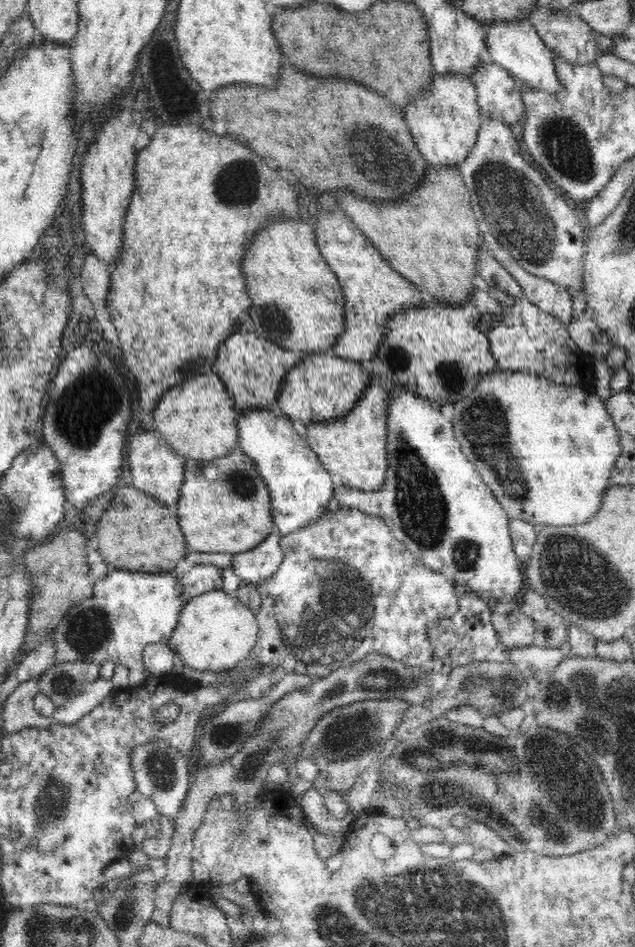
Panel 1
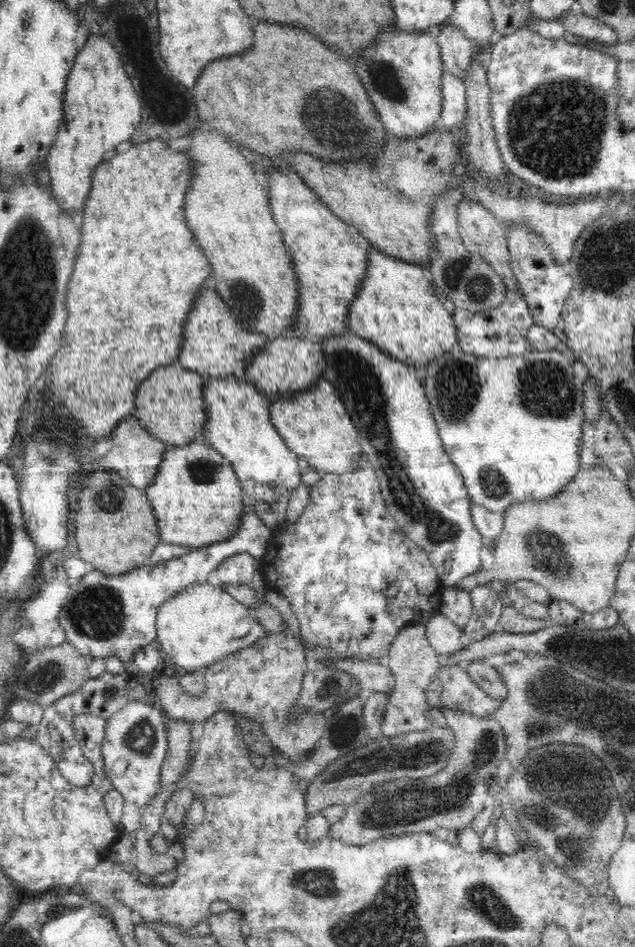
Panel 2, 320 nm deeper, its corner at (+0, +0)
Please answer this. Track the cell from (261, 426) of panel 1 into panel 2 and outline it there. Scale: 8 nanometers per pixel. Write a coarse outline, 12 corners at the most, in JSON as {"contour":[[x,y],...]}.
{"contour":[[206,379],[203,436],[270,530],[301,483],[269,400]]}

